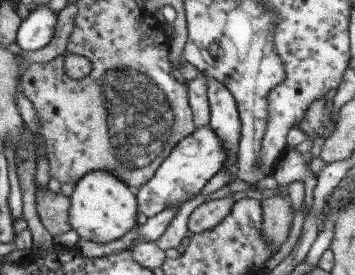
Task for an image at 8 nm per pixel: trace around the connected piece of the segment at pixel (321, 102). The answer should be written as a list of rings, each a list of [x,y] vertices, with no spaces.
[[[325,96],[317,98],[316,101],[312,102],[311,107],[307,108],[299,126],[294,127],[300,128],[313,142],[318,137],[328,138],[334,133],[338,120],[330,115],[332,110],[334,110],[332,101],[327,101]]]

